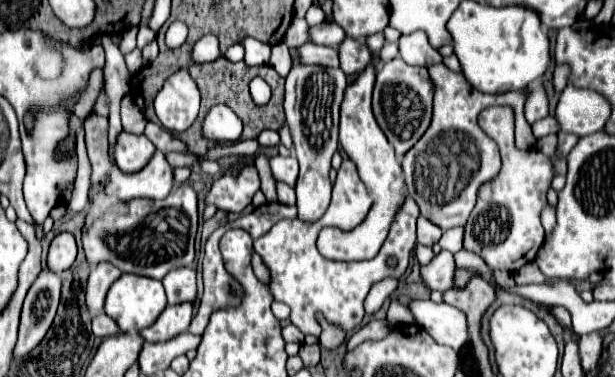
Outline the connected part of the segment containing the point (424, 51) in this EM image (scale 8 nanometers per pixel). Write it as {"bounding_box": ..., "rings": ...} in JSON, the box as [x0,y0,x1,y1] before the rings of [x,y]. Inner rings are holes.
{"bounding_box":[398,31,442,67],"rings":[[[424,31],[402,35],[398,39],[398,53],[408,65],[430,67],[434,63],[442,63],[442,55],[428,43],[428,37],[424,35]]]}

